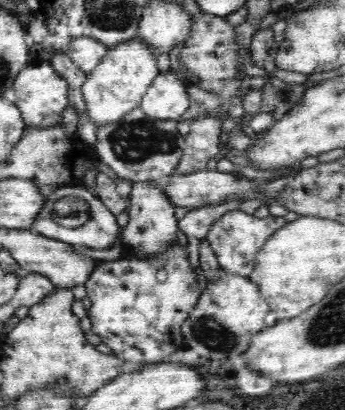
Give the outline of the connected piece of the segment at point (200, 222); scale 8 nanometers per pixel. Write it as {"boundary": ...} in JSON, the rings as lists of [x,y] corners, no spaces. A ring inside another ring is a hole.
{"boundary":[[[227,199],[223,203],[213,203],[194,210],[189,210],[185,216],[178,221],[178,229],[183,231],[187,237],[203,239],[209,233],[211,226],[225,213],[239,208],[241,201],[238,199]]]}

